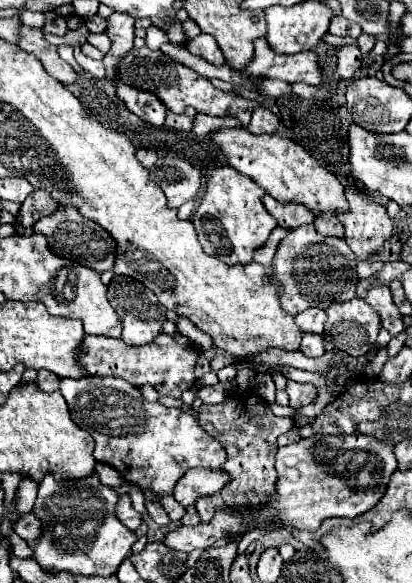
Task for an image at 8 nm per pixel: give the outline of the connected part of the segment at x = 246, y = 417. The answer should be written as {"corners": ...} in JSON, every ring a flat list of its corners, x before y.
{"corners":[[236,393,230,395,224,403,216,405,200,405,198,409,198,425,218,439,228,459,224,463,224,471,232,477,232,481,216,495,208,499,198,499,196,509,200,513,200,521,208,523,218,509,258,509,266,505,276,495,276,481,278,473,274,469,274,457,278,451,276,439,294,427,294,419,290,417,276,417,266,401,256,397,254,393]]}

